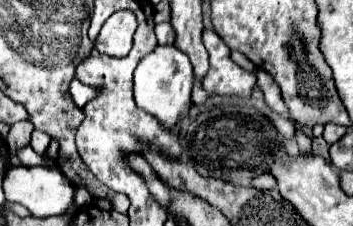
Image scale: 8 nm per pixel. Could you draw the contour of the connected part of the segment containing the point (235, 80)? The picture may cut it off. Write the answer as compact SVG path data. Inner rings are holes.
M203 31L203 43L209 51L209 71L201 81L203 89L211 95L237 95L245 99L253 93L255 75L241 69L231 59L231 49L217 35L217 31Z

